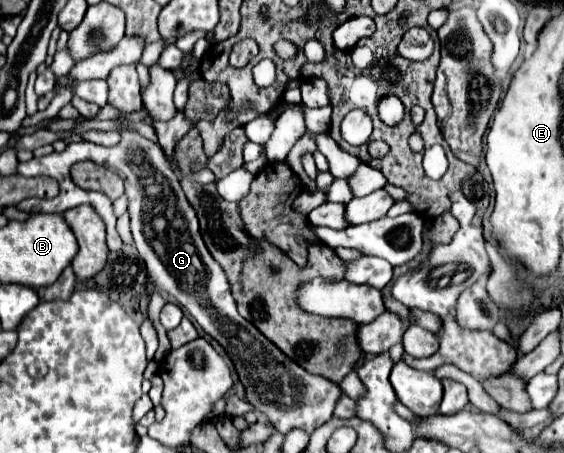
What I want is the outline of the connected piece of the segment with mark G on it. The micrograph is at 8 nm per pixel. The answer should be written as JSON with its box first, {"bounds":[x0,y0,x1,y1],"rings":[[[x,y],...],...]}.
{"bounds":[16,117,342,433],"rings":[[[118,117],[118,123],[122,139],[114,147],[72,141],[66,145],[62,153],[34,157],[32,161],[22,163],[20,171],[24,177],[54,177],[60,185],[60,193],[52,199],[30,197],[20,201],[16,207],[28,213],[64,213],[66,209],[88,203],[106,223],[108,249],[120,251],[122,239],[116,231],[112,201],[104,193],[80,189],[70,177],[70,167],[86,159],[112,169],[114,175],[124,179],[126,197],[130,205],[128,213],[132,219],[132,235],[136,241],[136,249],[144,259],[148,273],[152,275],[154,285],[158,289],[168,291],[196,319],[196,323],[224,347],[224,351],[236,367],[238,379],[246,389],[246,401],[254,407],[254,411],[264,413],[280,433],[288,433],[294,427],[302,427],[306,433],[312,433],[316,427],[320,427],[332,417],[332,411],[338,399],[342,397],[340,385],[324,379],[322,375],[312,375],[306,369],[302,369],[276,345],[272,345],[272,341],[268,341],[250,321],[240,317],[228,287],[228,279],[202,241],[196,211],[186,201],[180,181],[172,171],[172,165],[164,149],[158,143],[142,137],[138,131],[130,129],[130,121],[126,117]]]}

